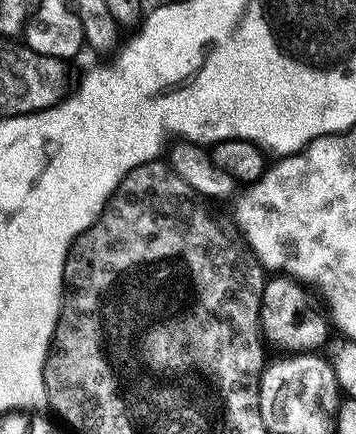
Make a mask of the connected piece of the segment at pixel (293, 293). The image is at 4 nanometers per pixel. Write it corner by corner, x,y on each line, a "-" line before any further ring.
273,276
265,283
261,297
261,336
272,349
274,346
275,349
281,350
277,352
304,354
307,348
317,352
322,349
321,345
324,347
330,341
331,326
326,315
309,303
305,293
306,287
288,276

